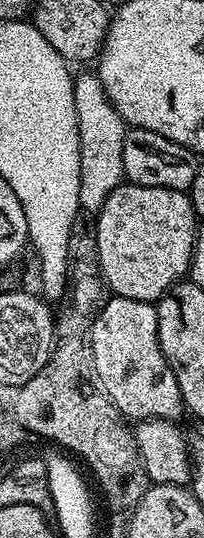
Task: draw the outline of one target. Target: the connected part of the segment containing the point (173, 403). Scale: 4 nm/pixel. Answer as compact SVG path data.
M112 295L96 311L95 321L91 324L89 343L93 366L97 370L97 378L101 378L101 386L105 386L105 390L109 390L109 398L119 407L122 416L131 422L141 420L178 421L179 415L184 415L185 412L183 395L177 386L177 378L159 345L155 310L154 303Z

